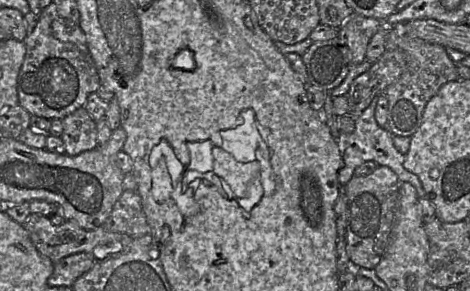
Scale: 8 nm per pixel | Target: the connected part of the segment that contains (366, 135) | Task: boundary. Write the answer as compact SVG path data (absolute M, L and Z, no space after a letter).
M379 94L372 100L371 104L359 116L355 117L355 129L350 135L341 134L339 139L340 151L343 157L344 166L338 173L338 181L341 186L346 185L353 177L358 166L366 161L374 161L379 166L386 166L392 169L401 182L410 183L417 192L419 198L426 198L426 192L419 178L406 170L403 166L405 155L400 153L394 146L393 134L381 128L375 119L375 110L378 104Z

